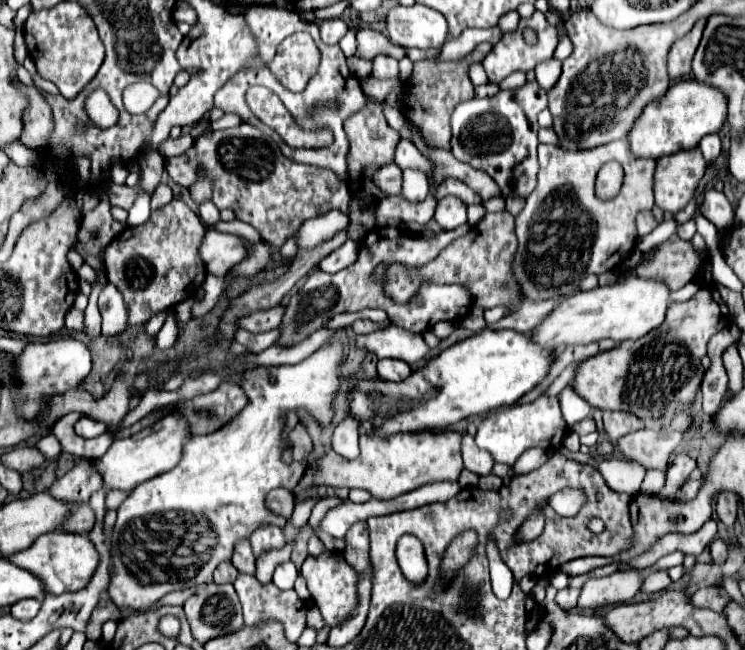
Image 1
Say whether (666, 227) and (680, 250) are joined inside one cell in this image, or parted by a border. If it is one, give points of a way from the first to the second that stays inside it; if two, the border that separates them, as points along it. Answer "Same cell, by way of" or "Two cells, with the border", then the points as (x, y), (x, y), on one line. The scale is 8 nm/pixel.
Two cells, with the border (658, 246), (660, 246), (662, 243), (665, 243), (668, 239), (670, 239), (670, 237), (672, 237), (672, 235), (677, 234)

